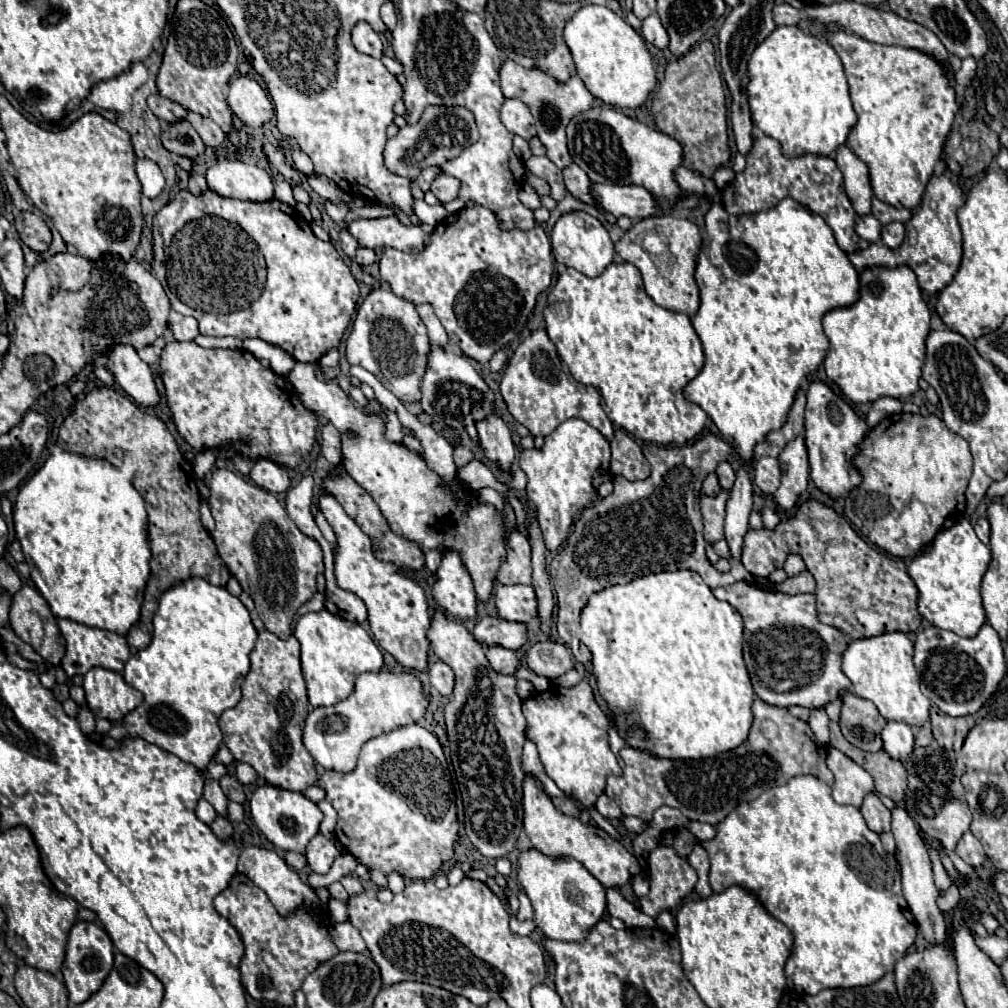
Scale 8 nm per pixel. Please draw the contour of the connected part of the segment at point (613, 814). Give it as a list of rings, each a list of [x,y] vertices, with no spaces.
[[[601,794],[601,796],[597,798],[595,808],[597,808],[597,812],[599,812],[603,818],[609,818],[609,820],[613,820],[613,818],[621,818],[621,810],[619,810],[619,806],[617,806],[611,798],[607,798],[607,794]]]

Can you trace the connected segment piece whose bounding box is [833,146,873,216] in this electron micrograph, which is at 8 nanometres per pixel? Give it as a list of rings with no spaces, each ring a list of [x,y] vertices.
[[[841,146],[835,152],[833,158],[835,158],[839,170],[843,172],[845,194],[849,196],[855,212],[859,216],[861,214],[869,214],[871,212],[873,190],[871,190],[871,184],[869,184],[869,170],[867,170],[867,166],[847,146]]]

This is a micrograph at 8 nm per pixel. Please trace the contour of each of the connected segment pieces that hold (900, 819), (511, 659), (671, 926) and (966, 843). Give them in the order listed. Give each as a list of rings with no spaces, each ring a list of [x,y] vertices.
[[[895,806],[891,810],[891,832],[895,836],[897,842],[897,850],[899,850],[899,864],[901,864],[901,878],[903,878],[903,896],[923,932],[923,936],[931,942],[945,942],[947,940],[947,932],[945,932],[945,922],[943,922],[943,912],[937,908],[937,888],[933,882],[933,866],[927,854],[925,844],[921,842],[919,830],[915,826],[915,822],[911,820],[911,816],[901,808]]]
[[[487,646],[485,648],[487,660],[491,662],[493,670],[497,670],[499,674],[513,674],[519,666],[519,658],[515,650],[503,648],[503,646]]]
[[[663,912],[657,916],[657,926],[661,930],[665,930],[667,934],[675,934],[675,922],[673,922],[673,916],[669,912]]]
[[[965,832],[963,838],[959,840],[957,844],[957,856],[963,858],[969,866],[973,868],[981,868],[985,864],[985,852],[983,852],[983,846],[981,842],[971,834],[971,832]]]

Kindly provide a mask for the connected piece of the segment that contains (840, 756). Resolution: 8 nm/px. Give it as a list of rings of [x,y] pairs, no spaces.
[[[829,748],[827,766],[835,774],[833,800],[837,804],[849,804],[859,808],[865,794],[875,792],[871,774],[851,758],[847,758],[843,752],[839,752],[837,748]]]

